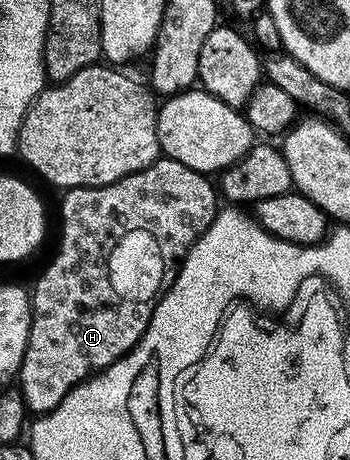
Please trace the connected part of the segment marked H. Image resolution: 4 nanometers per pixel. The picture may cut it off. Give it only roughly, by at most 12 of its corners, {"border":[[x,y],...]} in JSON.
{"border":[[159,158],[62,200],[17,383],[31,413],[127,356],[218,216]]}

